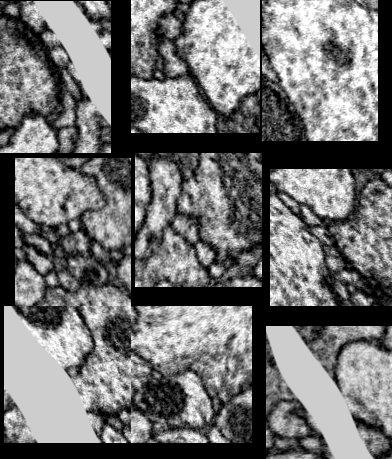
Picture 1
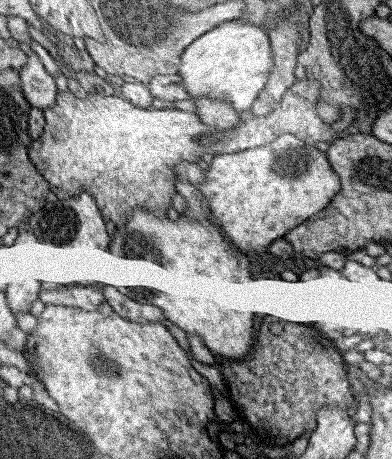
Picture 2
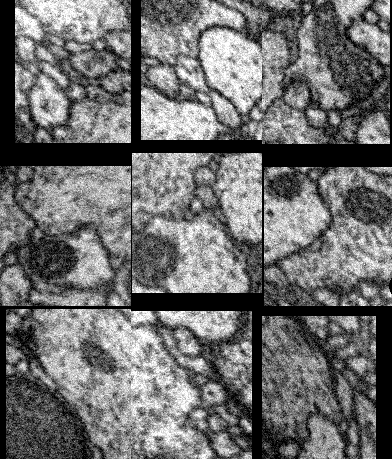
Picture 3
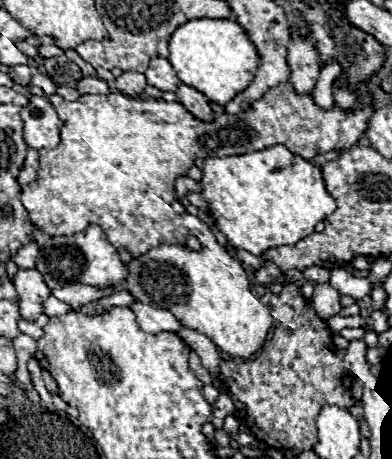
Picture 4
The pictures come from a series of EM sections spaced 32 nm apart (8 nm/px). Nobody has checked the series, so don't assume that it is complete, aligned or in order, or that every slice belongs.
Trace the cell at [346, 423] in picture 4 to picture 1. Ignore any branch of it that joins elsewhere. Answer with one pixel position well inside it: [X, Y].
[34, 144]

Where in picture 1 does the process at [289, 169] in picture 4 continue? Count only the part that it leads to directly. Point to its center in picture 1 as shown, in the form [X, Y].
[236, 39]

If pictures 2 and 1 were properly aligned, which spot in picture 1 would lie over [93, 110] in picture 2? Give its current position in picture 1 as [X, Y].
[86, 304]

